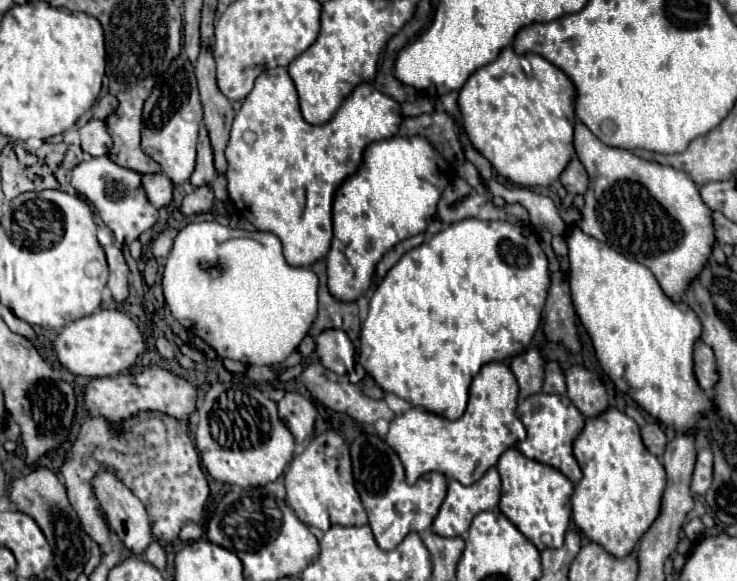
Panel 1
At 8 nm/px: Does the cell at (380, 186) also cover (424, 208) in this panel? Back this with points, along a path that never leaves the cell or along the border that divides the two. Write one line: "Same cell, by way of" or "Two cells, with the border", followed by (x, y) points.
Same cell, by way of (402, 195)

